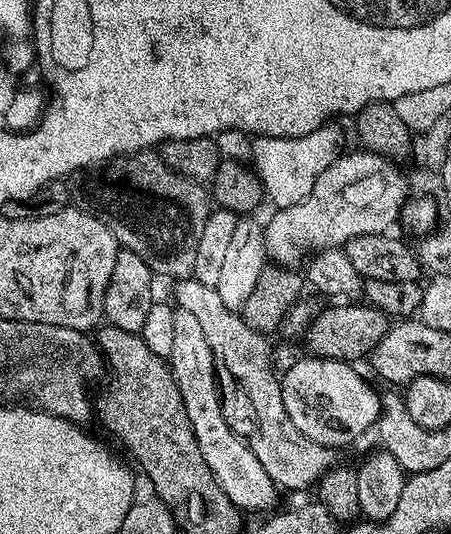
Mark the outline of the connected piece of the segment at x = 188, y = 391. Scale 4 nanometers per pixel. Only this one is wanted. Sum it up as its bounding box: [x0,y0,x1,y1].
[172,310,278,512]

